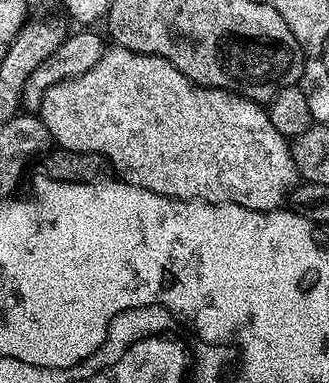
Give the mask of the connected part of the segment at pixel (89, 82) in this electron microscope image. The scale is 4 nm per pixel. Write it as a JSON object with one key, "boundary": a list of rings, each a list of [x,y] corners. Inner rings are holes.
{"boundary":[[[111,45],[103,49],[100,60],[96,60],[96,64],[88,68],[88,72],[48,88],[48,92],[44,92],[42,97],[40,117],[47,126],[51,139],[61,149],[103,154],[110,160],[113,173],[121,181],[136,188],[148,188],[148,192],[156,192],[160,196],[182,198],[186,202],[231,202],[249,210],[277,210],[287,201],[298,178],[298,170],[294,167],[290,151],[290,142],[280,132],[276,132],[269,113],[259,103],[250,98],[242,98],[231,90],[213,90],[210,86],[197,86],[196,83],[186,79],[172,64],[168,64],[168,60],[160,56],[125,50],[122,46]]]}

